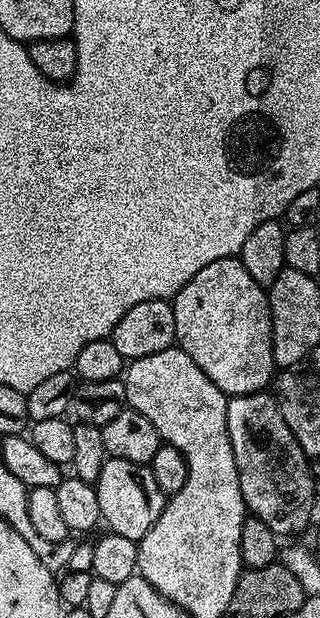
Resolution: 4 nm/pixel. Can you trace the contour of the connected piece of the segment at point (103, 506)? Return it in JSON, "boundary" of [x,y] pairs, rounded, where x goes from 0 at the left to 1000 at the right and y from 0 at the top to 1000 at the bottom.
{"boundary":[[[366,738],[328,744],[319,764],[306,767],[297,785],[306,799],[306,825],[316,843],[338,861],[381,864],[381,871],[438,875],[494,845],[519,814],[513,794],[481,780],[472,756],[394,748]]]}

